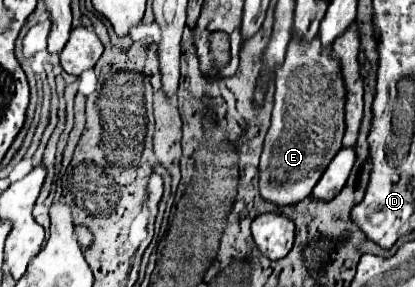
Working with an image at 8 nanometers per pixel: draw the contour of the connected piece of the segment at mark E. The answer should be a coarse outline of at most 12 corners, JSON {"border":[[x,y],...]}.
{"border":[[292,41],[276,69],[262,199],[310,195],[342,149],[330,49]]}

